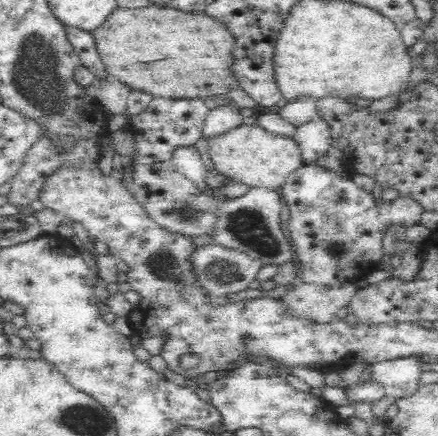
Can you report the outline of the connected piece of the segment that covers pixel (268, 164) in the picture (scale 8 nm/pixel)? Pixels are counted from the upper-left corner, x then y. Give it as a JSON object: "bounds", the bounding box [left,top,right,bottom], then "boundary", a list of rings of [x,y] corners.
{"bounds":[208,123,303,190],"boundary":[[[242,123],[212,138],[209,141],[208,153],[215,169],[230,177],[234,182],[272,190],[280,188],[286,177],[303,165],[302,151],[293,137],[270,134],[256,124]]]}

